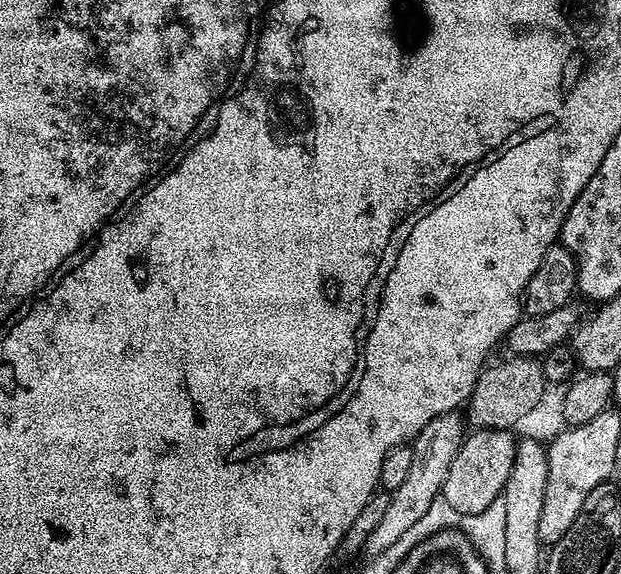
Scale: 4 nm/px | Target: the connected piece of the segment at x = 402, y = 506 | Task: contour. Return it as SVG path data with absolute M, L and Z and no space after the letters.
M450 411L441 417L433 417L425 429L415 436L413 446L413 466L405 476L405 485L401 489L390 492L391 504L385 512L385 517L378 522L371 536L368 537L366 550L371 553L384 551L397 537L402 537L426 513L429 505L440 498L445 477L449 477L449 465L453 465L453 457L457 457L457 449L462 445L465 438L465 419L462 414Z

